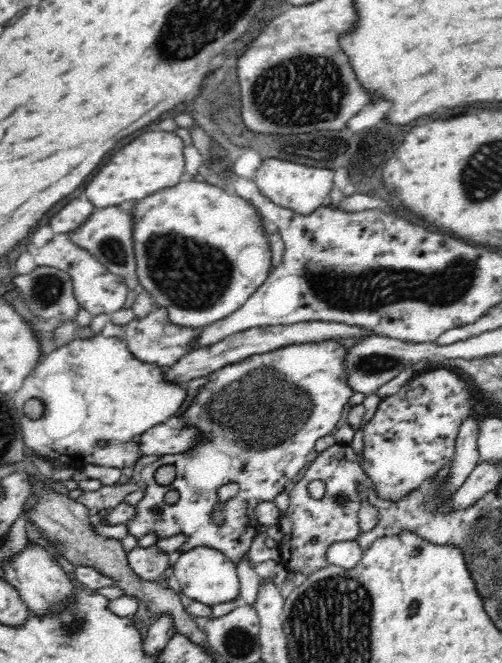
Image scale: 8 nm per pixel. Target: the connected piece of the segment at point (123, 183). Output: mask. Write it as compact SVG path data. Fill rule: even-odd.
M146 132L114 152L98 174L86 184L81 197L90 201L94 208L103 209L128 200L137 201L162 188L172 187L185 179L182 148L182 140L173 132Z

